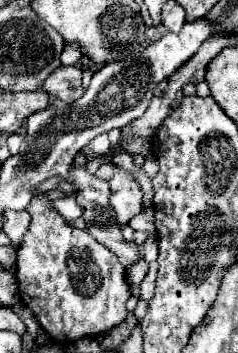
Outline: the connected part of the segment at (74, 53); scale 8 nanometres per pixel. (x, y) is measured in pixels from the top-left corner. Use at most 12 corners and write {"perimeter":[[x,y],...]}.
{"perimeter":[[67,44],[61,64],[77,64],[81,60],[79,44]]}

